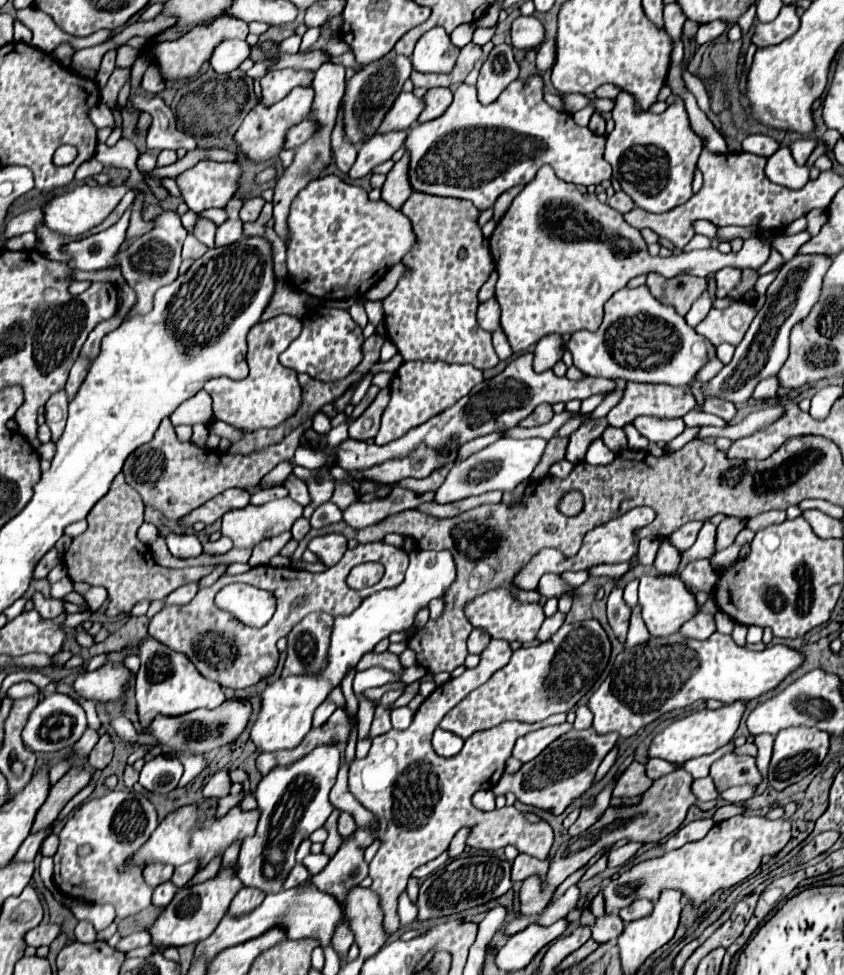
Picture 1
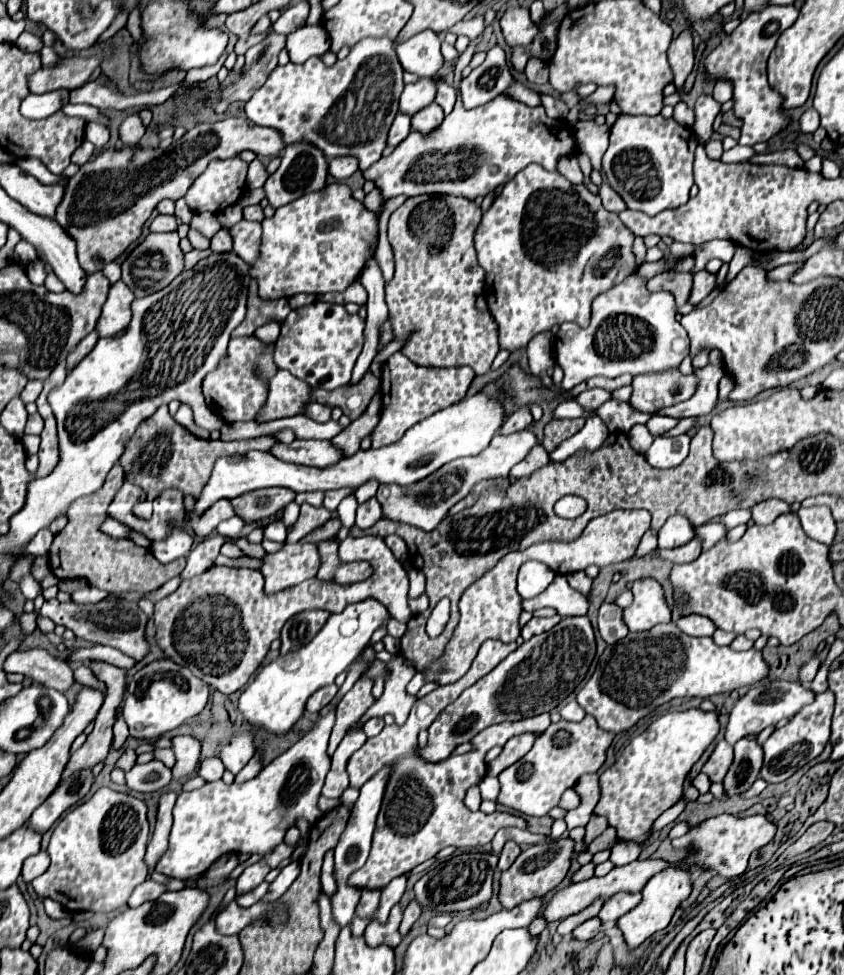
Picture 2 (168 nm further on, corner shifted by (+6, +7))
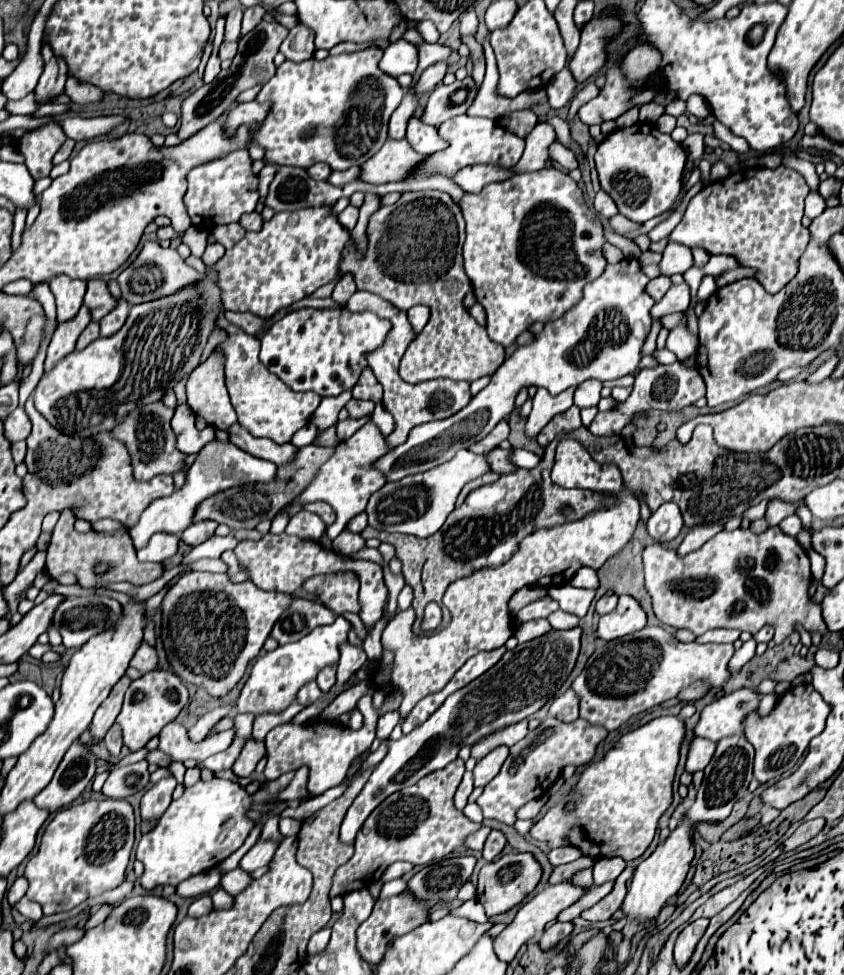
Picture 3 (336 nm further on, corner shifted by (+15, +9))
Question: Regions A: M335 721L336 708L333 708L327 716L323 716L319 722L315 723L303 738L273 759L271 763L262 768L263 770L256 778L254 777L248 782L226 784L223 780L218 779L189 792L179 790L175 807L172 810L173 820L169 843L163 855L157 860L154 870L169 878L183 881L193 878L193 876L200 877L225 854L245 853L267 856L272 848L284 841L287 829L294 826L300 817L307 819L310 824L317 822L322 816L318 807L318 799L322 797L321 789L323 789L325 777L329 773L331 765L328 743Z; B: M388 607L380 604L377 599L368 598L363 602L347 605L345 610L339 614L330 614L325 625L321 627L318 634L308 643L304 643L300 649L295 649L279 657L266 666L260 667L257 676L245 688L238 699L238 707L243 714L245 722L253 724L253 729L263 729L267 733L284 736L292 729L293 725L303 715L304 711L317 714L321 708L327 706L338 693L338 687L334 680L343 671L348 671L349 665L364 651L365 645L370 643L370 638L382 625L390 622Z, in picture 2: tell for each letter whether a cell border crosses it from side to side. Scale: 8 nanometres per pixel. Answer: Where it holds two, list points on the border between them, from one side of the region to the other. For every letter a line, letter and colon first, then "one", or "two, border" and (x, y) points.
A: one
B: two, border (334, 683), (323, 685), (317, 689), (306, 700), (305, 710)

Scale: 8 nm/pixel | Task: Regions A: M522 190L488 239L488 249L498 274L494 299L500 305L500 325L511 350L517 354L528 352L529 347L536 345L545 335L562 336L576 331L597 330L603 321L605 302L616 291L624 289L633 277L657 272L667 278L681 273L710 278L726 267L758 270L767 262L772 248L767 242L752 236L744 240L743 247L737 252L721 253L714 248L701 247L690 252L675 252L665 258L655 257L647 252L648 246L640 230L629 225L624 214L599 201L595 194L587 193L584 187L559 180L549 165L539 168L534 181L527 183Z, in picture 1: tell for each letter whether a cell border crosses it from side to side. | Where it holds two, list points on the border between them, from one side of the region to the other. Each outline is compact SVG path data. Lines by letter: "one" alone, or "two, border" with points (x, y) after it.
A: one

